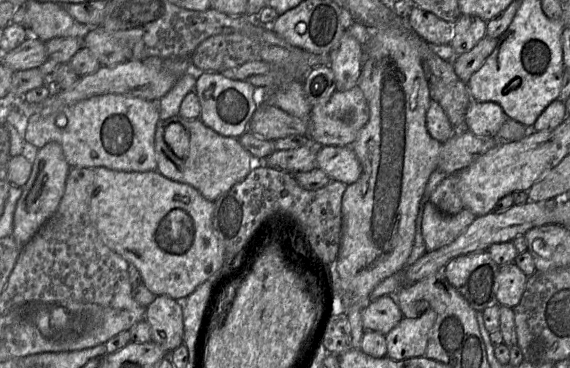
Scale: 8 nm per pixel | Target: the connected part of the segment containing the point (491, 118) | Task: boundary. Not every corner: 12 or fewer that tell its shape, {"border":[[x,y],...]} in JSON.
{"border":[[472,100],[464,129],[496,138],[506,118],[499,104]]}

